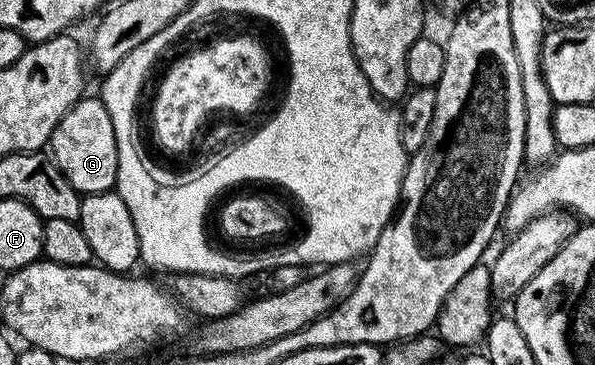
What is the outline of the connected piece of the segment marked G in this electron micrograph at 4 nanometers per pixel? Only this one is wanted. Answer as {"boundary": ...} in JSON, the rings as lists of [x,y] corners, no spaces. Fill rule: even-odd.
{"boundary":[[[82,98],[67,109],[49,135],[47,152],[57,169],[77,192],[108,192],[117,183],[115,126],[100,99]]]}

